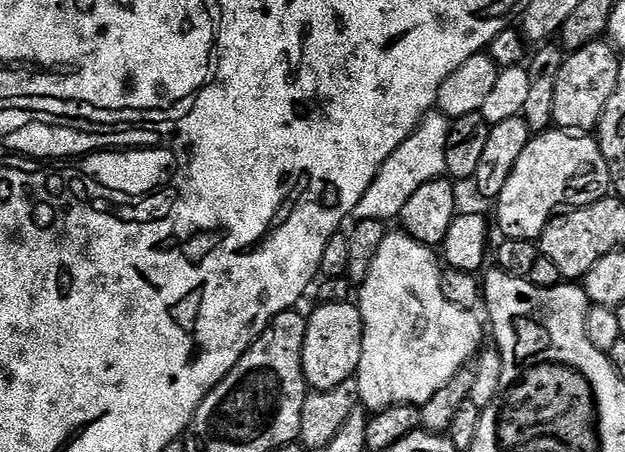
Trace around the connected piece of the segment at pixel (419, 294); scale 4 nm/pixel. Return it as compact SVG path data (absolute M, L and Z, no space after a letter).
M403 230L395 231L385 235L363 284L358 288L364 337L362 362L354 378L358 382L361 405L372 412L399 404L419 406L430 402L430 398L434 398L434 394L438 394L438 390L442 390L442 386L446 386L446 382L450 382L450 378L454 378L454 374L481 351L484 336L486 340L485 325L482 320L480 325L476 312L467 312L465 308L454 306L454 302L446 302L446 294L442 294L440 285L442 264L437 253L435 256L429 245L410 238Z

